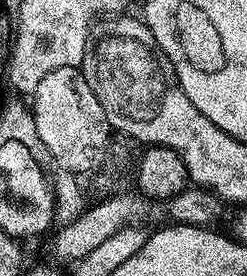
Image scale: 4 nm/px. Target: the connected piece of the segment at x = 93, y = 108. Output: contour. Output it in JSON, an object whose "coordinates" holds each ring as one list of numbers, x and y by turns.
{"coordinates":[[62,68,53,70,41,78,41,86,33,93,33,115,37,134,41,142,53,154,53,158,61,166,65,166,76,174,94,173,105,158,107,141,113,135,113,129,105,118,105,110,101,110,101,102,89,90,89,82,85,82,79,68]]}

